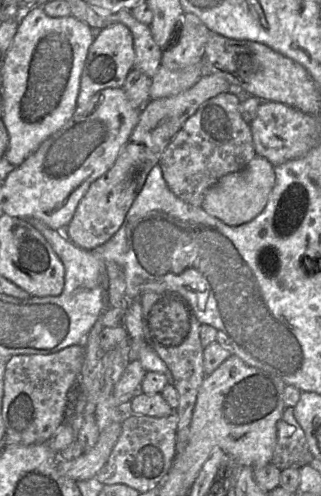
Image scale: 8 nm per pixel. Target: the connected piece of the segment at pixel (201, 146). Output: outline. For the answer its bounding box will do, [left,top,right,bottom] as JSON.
[158,92,256,207]

